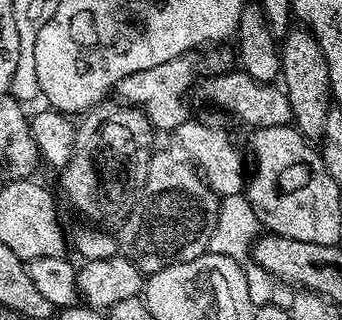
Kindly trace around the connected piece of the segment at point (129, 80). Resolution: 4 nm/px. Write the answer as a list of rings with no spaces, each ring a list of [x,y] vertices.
[[[194,51],[183,53],[175,59],[167,59],[167,63],[159,63],[159,67],[147,67],[147,71],[135,71],[135,75],[127,75],[117,84],[115,93],[126,105],[135,105],[144,111],[154,130],[168,129],[173,131],[190,116],[185,106],[184,97],[198,84],[202,75],[224,73],[234,64],[235,57],[229,53],[209,53],[213,51]]]

